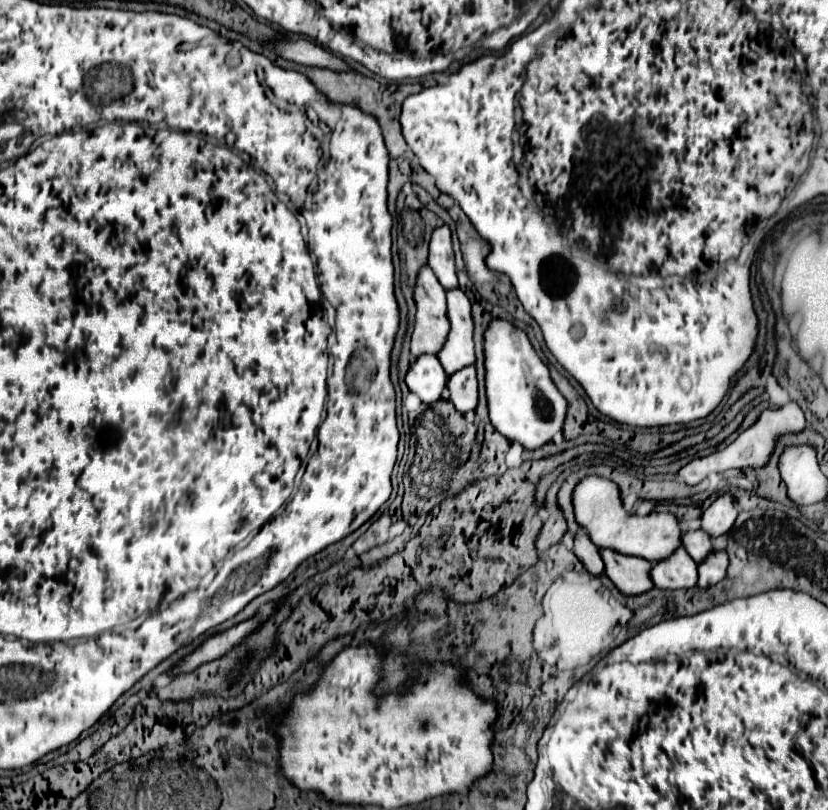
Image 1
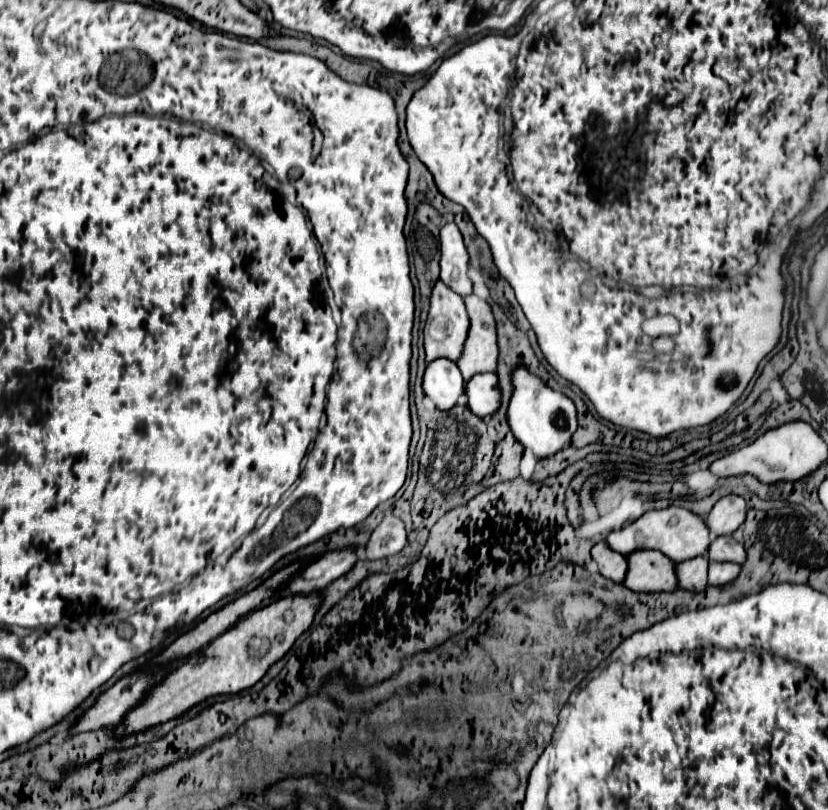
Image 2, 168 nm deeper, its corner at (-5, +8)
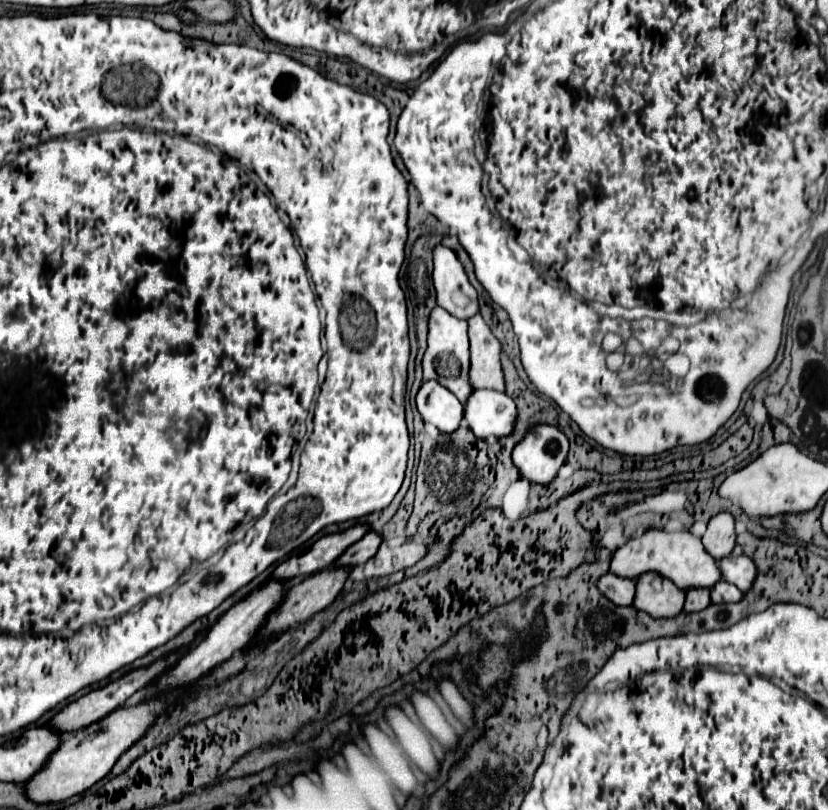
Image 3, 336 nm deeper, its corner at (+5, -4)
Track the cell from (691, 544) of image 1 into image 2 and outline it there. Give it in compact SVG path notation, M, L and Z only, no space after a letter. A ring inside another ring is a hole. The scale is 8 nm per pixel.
M718 537L710 545L708 559L710 561L730 561L730 563L742 565L746 559L746 551L744 551L744 545L734 541L732 537Z

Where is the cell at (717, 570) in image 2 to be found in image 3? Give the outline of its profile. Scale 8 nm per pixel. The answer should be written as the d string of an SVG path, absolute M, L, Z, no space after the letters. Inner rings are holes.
M718 581L710 589L710 599L712 599L712 603L736 603L738 599L742 599L742 591L738 587L734 587L732 583Z

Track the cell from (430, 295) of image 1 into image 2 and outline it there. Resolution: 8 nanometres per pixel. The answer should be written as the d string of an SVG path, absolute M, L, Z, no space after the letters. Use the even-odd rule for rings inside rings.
M438 281L432 289L430 297L430 313L424 329L424 349L426 349L426 363L444 357L450 361L460 359L460 353L464 351L464 341L468 337L468 313L464 307L464 299L456 295L452 289L448 289L442 281Z

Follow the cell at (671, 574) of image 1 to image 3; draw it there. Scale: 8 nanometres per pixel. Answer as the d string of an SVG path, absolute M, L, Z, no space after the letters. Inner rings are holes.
M692 587L686 591L686 601L684 601L684 611L692 613L692 611L702 611L704 607L710 605L710 591L704 587Z

